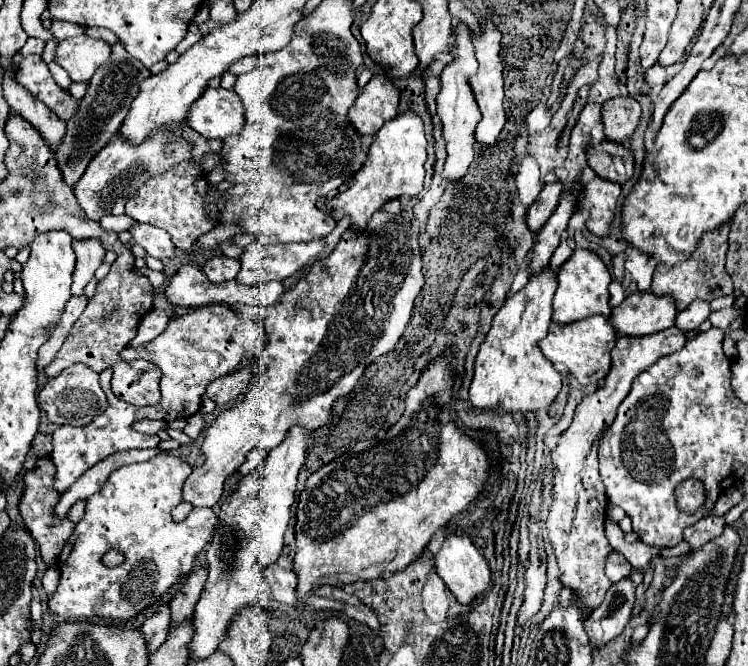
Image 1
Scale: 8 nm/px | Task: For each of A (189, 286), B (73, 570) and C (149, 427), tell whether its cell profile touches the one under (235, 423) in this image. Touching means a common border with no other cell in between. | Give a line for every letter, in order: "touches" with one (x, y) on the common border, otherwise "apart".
A: touches (276, 302)
B: touches (183, 483)
C: apart

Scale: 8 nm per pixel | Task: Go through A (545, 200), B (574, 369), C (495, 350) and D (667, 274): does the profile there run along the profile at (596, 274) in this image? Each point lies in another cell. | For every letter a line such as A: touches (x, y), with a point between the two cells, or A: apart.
A: apart
B: touches (579, 319)
C: touches (553, 295)
D: apart

